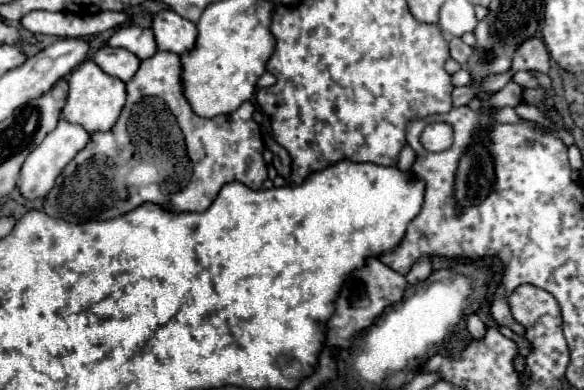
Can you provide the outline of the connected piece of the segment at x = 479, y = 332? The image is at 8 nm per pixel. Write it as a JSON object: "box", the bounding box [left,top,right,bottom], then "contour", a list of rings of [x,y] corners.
{"box":[466,314,486,338],"contour":[[[470,314],[470,316],[466,318],[466,328],[468,328],[468,332],[470,332],[474,338],[482,338],[484,332],[486,332],[486,326],[482,324],[482,320],[480,320],[476,314]]]}

